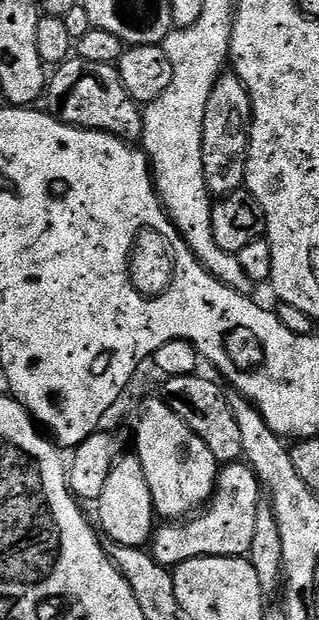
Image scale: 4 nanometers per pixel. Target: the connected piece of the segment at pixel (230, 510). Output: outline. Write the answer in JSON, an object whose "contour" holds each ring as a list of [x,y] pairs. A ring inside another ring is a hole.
{"contour":[[[246,462],[224,464],[220,467],[219,477],[215,479],[215,493],[206,507],[186,522],[167,522],[156,527],[149,551],[157,562],[170,569],[174,569],[176,564],[202,556],[246,557],[249,546],[253,546],[253,529],[257,523],[260,499],[259,479]]]}

